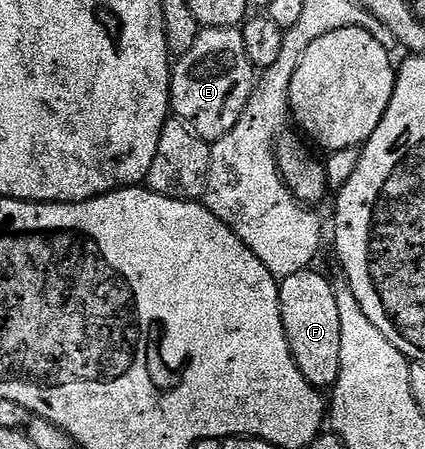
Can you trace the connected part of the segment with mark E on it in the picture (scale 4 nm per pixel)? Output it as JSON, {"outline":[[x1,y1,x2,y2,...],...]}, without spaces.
{"outline":[[205,27,190,53,179,56,172,69,172,106,175,118,184,119,203,139,215,141,230,133,258,78,248,56,248,46,240,27]]}

